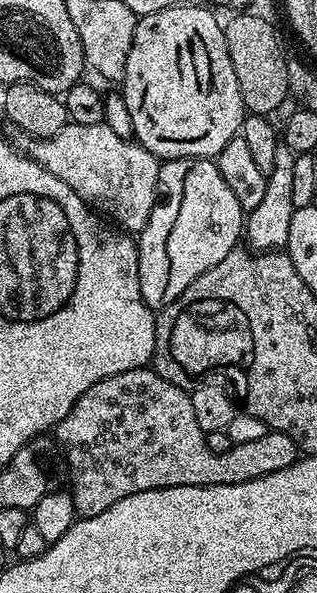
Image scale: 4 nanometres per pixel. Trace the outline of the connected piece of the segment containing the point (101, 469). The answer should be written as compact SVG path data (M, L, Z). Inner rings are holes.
M148 366L136 367L127 373L115 373L87 389L79 401L59 421L55 428L57 439L65 450L65 463L69 466L69 484L67 490L75 501L75 509L80 518L95 517L103 513L111 505L123 501L123 497L131 497L139 493L137 487L145 487L148 491L159 489L157 483L176 483L178 487L201 487L201 479L242 479L251 481L259 477L267 477L279 469L287 469L299 458L299 449L287 433L268 430L266 435L247 441L246 444L230 446L230 451L220 455L212 451L207 442L206 433L198 428L198 423L189 423L185 415L177 415L177 407L169 407L169 403L181 403L181 395L177 391L169 391L171 381L163 380L163 376L153 379L145 375Z

